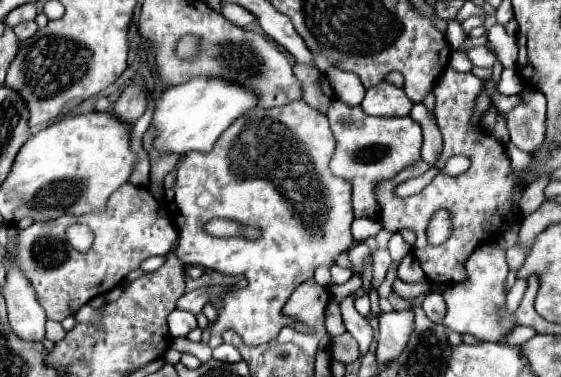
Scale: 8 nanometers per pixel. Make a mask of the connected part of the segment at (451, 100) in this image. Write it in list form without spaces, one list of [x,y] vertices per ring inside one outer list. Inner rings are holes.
[[[446,68],[434,86],[434,96],[436,96],[434,114],[436,114],[440,132],[444,136],[444,150],[442,150],[438,162],[434,164],[438,174],[420,194],[414,194],[408,198],[396,196],[394,188],[410,178],[416,178],[416,176],[422,176],[424,172],[428,172],[430,164],[424,160],[402,170],[398,174],[398,178],[392,178],[378,186],[378,202],[382,208],[380,218],[384,222],[384,228],[388,228],[388,230],[408,228],[416,234],[416,244],[414,244],[412,254],[420,262],[420,268],[424,270],[428,280],[432,280],[434,284],[462,282],[466,278],[464,264],[466,264],[468,256],[478,246],[482,246],[486,242],[496,242],[506,230],[510,230],[514,224],[520,222],[518,206],[510,206],[510,198],[512,198],[514,190],[522,188],[522,178],[512,170],[510,158],[506,156],[504,146],[500,142],[496,142],[490,134],[482,132],[480,128],[470,128],[472,126],[470,118],[474,114],[474,100],[480,92],[482,92],[480,78],[476,78],[470,72],[464,74],[464,72]],[[450,156],[466,156],[470,160],[470,168],[458,176],[444,174],[442,168]],[[440,208],[450,212],[452,234],[444,244],[432,246],[426,240],[426,228],[428,228],[432,214]],[[442,258],[446,258],[446,266],[442,266]]]

